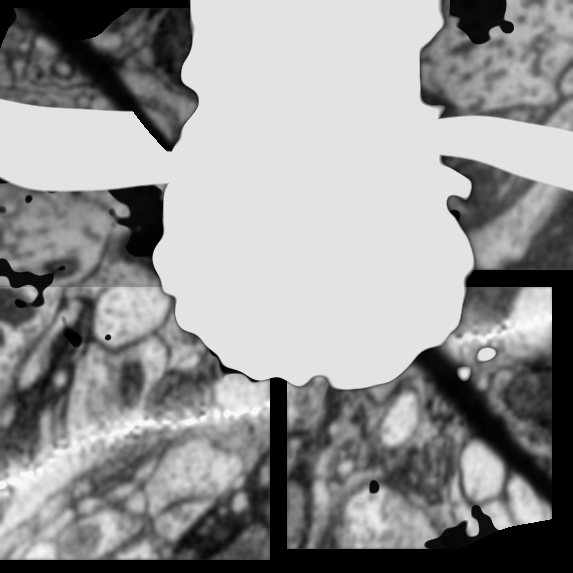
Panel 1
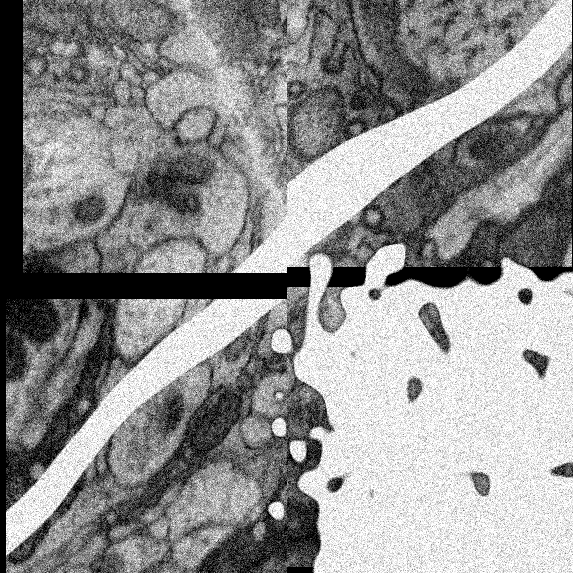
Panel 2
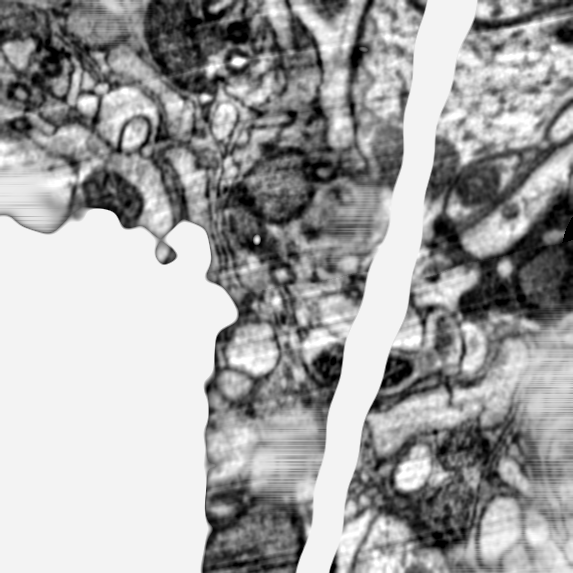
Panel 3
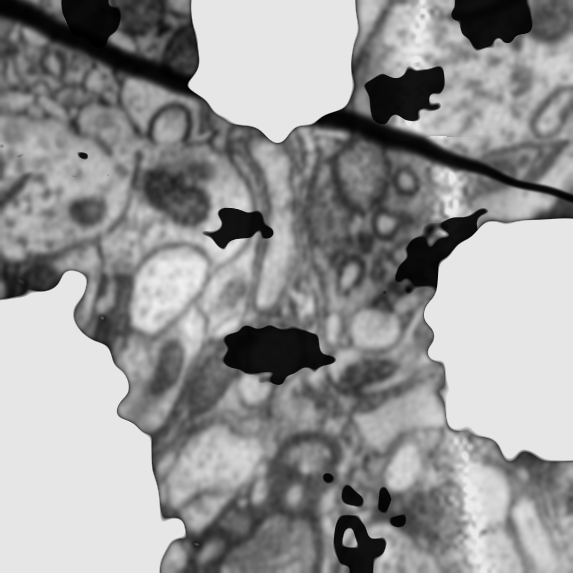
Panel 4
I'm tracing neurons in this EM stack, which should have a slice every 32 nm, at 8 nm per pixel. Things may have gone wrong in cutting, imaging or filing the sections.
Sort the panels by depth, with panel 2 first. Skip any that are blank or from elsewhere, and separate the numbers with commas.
2, 1, 4, 3

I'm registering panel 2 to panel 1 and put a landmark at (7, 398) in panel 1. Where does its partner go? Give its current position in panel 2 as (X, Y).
(33, 421)

